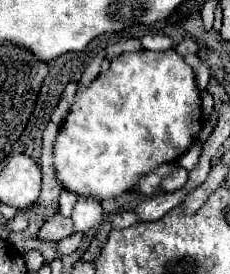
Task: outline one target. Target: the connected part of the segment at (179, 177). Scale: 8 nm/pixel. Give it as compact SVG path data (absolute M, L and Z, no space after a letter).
M177 168L177 170L173 170L165 180L163 180L163 190L167 190L167 192L175 192L175 190L181 190L183 186L185 186L185 182L187 182L187 178L189 178L189 174L187 174L187 170L185 168Z

